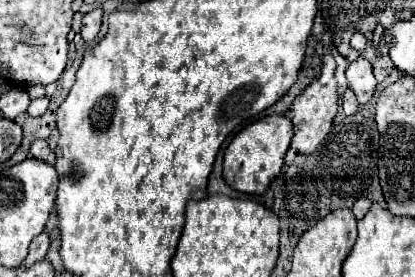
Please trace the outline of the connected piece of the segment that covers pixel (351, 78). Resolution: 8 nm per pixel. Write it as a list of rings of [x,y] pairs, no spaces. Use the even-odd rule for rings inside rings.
[[[359,57],[347,67],[347,81],[349,81],[349,87],[355,91],[359,103],[367,103],[373,97],[377,81],[373,77],[371,63],[365,57]]]

